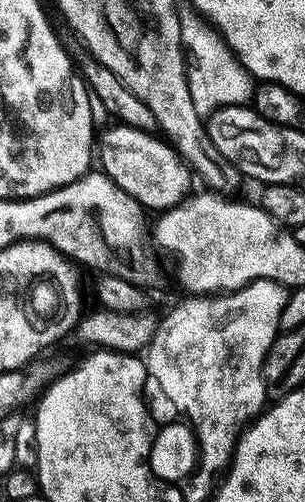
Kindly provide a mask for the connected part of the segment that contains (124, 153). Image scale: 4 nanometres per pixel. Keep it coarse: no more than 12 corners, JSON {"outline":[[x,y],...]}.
{"outline":[[114,124],[101,173],[147,211],[191,193],[192,171],[157,133]]}

